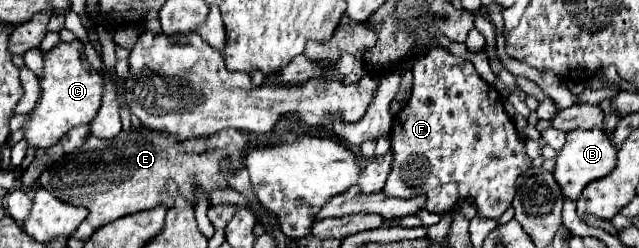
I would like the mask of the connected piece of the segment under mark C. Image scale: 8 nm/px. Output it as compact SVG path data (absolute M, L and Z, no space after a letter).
M73 40L61 42L45 54L45 78L41 80L43 92L35 110L29 114L27 124L23 126L23 136L31 146L51 148L71 128L89 124L97 116L103 96L103 76L87 62L83 50L85 44L81 40Z

